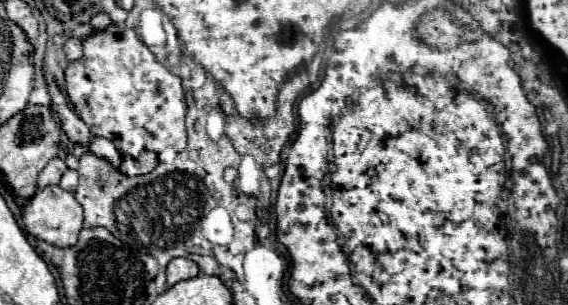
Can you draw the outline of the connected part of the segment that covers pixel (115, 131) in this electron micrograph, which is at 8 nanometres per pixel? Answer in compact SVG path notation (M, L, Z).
M110 24L106 30L92 32L82 42L82 58L68 64L66 74L66 94L72 102L76 114L90 126L94 136L108 138L114 142L122 156L138 158L144 150L162 152L172 146L176 152L186 148L186 128L184 128L184 90L180 86L180 78L174 76L166 66L162 66L148 46L138 38L132 28L124 28L120 24Z

